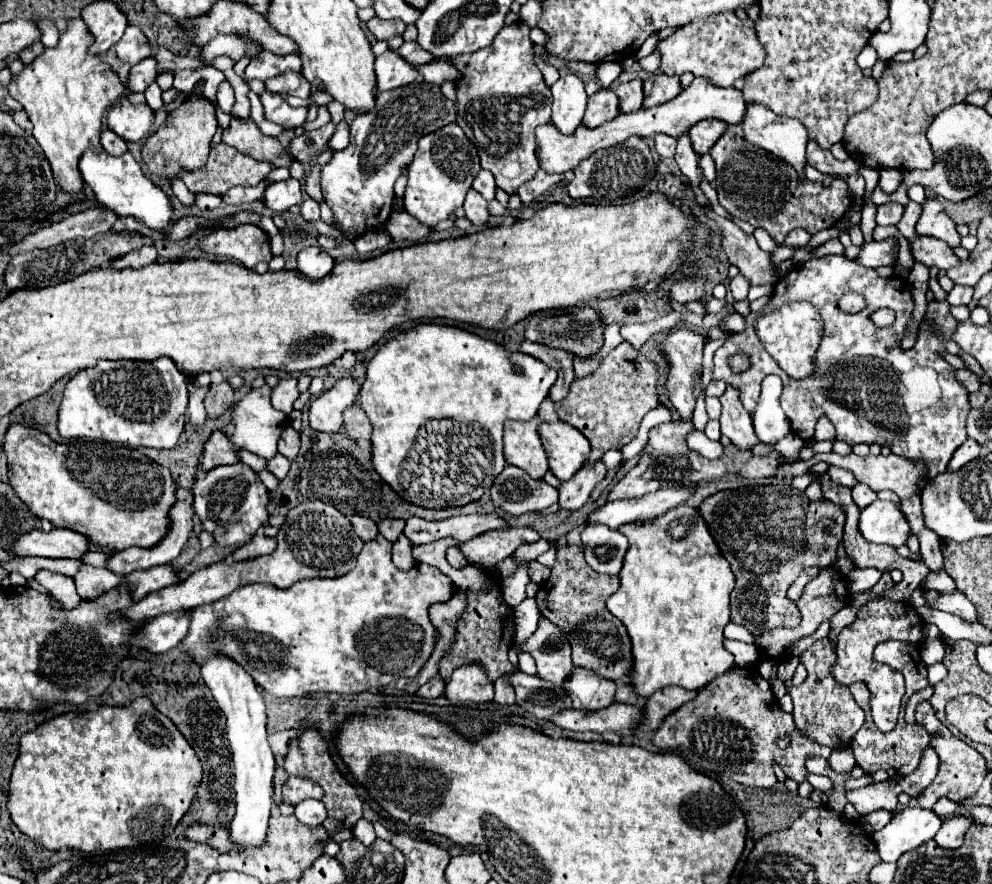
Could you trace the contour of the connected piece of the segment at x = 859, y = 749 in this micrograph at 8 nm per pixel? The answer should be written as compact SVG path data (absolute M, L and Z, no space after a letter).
M854 682L850 684L850 692L856 700L856 704L866 712L866 722L864 726L856 732L850 748L856 756L856 764L862 766L862 770L866 774L872 774L872 772L878 772L878 770L886 770L890 776L906 776L920 764L922 760L922 752L930 746L930 734L926 732L924 726L910 726L904 722L904 716L900 716L896 728L892 732L880 732L874 724L874 720L870 718L870 705L869 698L870 692L864 682Z

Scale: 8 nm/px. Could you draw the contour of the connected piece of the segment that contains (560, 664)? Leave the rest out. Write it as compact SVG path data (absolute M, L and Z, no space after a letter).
M540 618L538 630L526 640L524 650L536 660L540 678L550 680L556 686L562 686L570 678L574 664L568 636L550 620Z

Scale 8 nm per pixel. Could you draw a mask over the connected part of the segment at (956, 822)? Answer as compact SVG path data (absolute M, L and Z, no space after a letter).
M954 816L948 818L942 828L938 830L938 834L934 836L934 840L942 846L942 848L958 848L962 846L962 838L966 834L966 830L972 826L972 818L966 816Z

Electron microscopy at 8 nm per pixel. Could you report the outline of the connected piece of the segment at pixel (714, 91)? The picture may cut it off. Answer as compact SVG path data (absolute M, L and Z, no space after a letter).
M694 78L694 82L684 88L676 98L670 102L656 106L656 108L640 108L630 114L618 114L614 120L608 124L602 124L598 128L586 128L580 124L574 134L566 136L562 134L554 124L542 124L536 128L536 156L540 160L540 168L548 174L568 174L574 172L576 166L592 156L600 148L610 148L614 144L624 142L630 136L654 136L654 134L668 134L668 136L680 136L686 134L696 122L716 118L726 124L740 124L746 114L746 100L742 98L742 92L736 90L734 86L730 88L720 88L712 84L706 78Z

